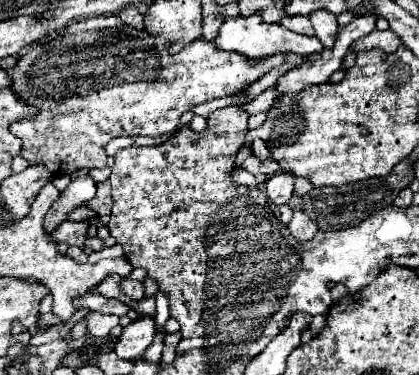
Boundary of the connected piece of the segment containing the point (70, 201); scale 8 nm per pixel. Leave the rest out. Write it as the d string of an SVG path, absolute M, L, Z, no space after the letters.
M80 176L70 182L70 186L60 194L60 198L52 204L48 214L44 216L44 228L46 232L54 230L58 224L62 224L76 206L82 206L84 202L92 200L96 196L96 182L90 176Z

